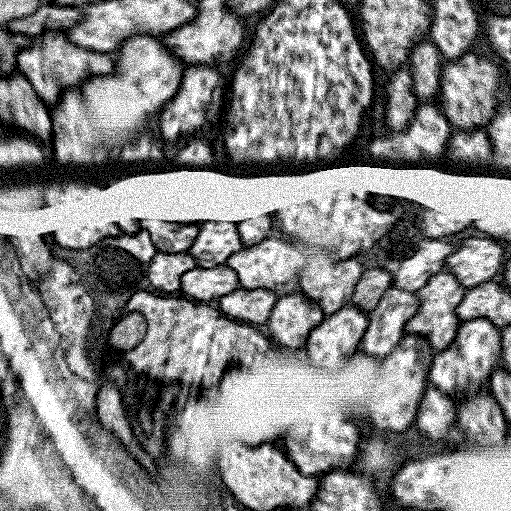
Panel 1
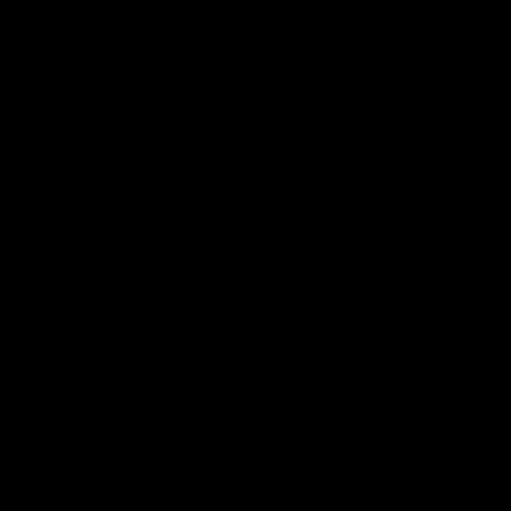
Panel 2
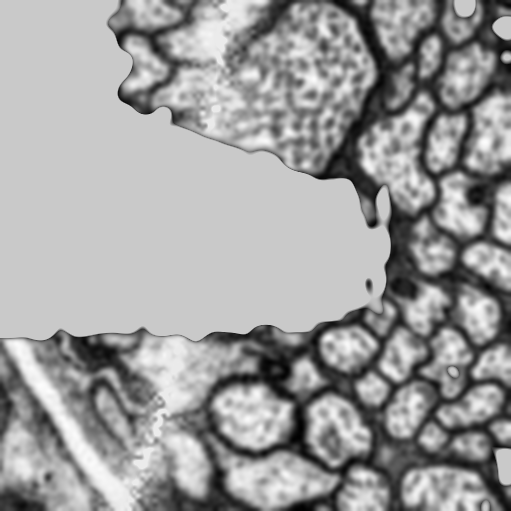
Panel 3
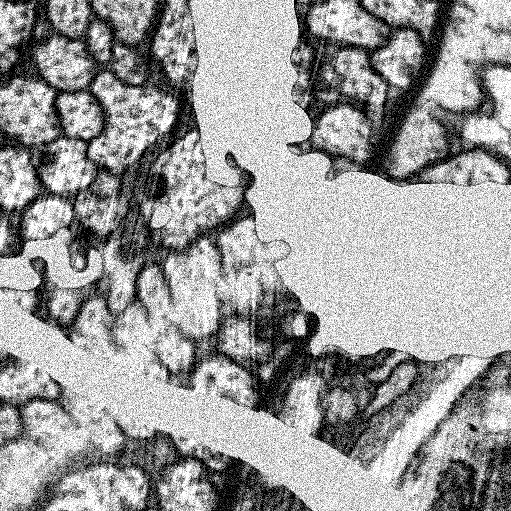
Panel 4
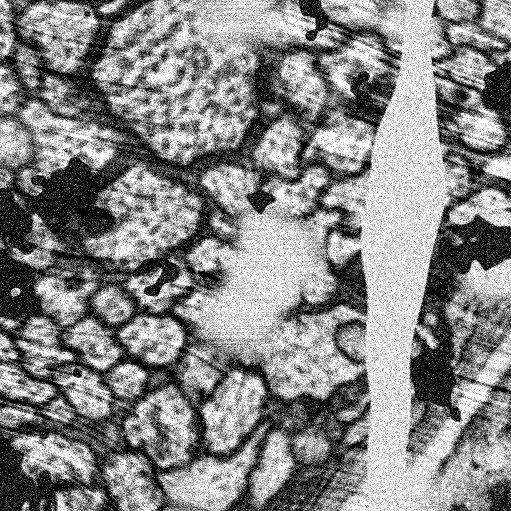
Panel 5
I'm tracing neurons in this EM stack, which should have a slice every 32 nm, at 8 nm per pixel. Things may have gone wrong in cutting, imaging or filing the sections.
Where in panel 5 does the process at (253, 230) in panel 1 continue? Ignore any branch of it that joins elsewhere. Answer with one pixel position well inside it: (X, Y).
(225, 227)

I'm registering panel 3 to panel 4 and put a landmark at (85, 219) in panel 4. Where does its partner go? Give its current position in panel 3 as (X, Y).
(449, 263)

